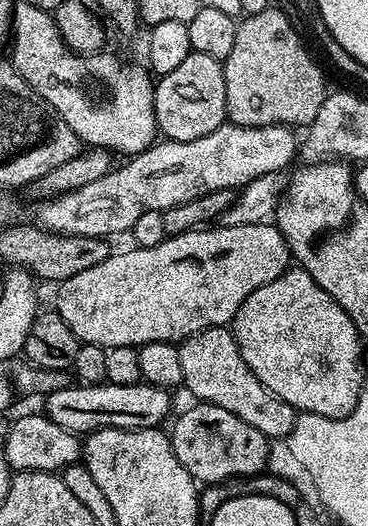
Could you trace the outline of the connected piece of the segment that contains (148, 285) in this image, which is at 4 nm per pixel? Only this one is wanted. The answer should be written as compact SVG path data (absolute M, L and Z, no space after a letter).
M262 221L261 223L245 223L244 225L224 225L220 224L219 229L211 229L213 227L196 227L190 228L184 233L169 235L161 243L157 243L157 247L145 247L137 251L119 254L112 252L103 262L95 267L82 271L79 275L73 275L72 278L58 282L59 298L56 299L54 308L61 315L61 319L65 319L65 323L69 323L69 329L73 331L73 335L84 345L99 345L103 349L112 349L113 347L136 347L145 343L157 343L158 341L169 341L172 343L182 343L188 337L192 337L195 333L200 333L206 329L217 329L227 327L232 324L237 315L237 311L241 307L241 303L245 303L245 299L249 295L253 295L253 291L257 291L257 287L265 287L265 283L273 283L273 279L277 279L287 269L292 268L293 258L291 249L285 243L285 239L281 235L281 231L274 223Z

